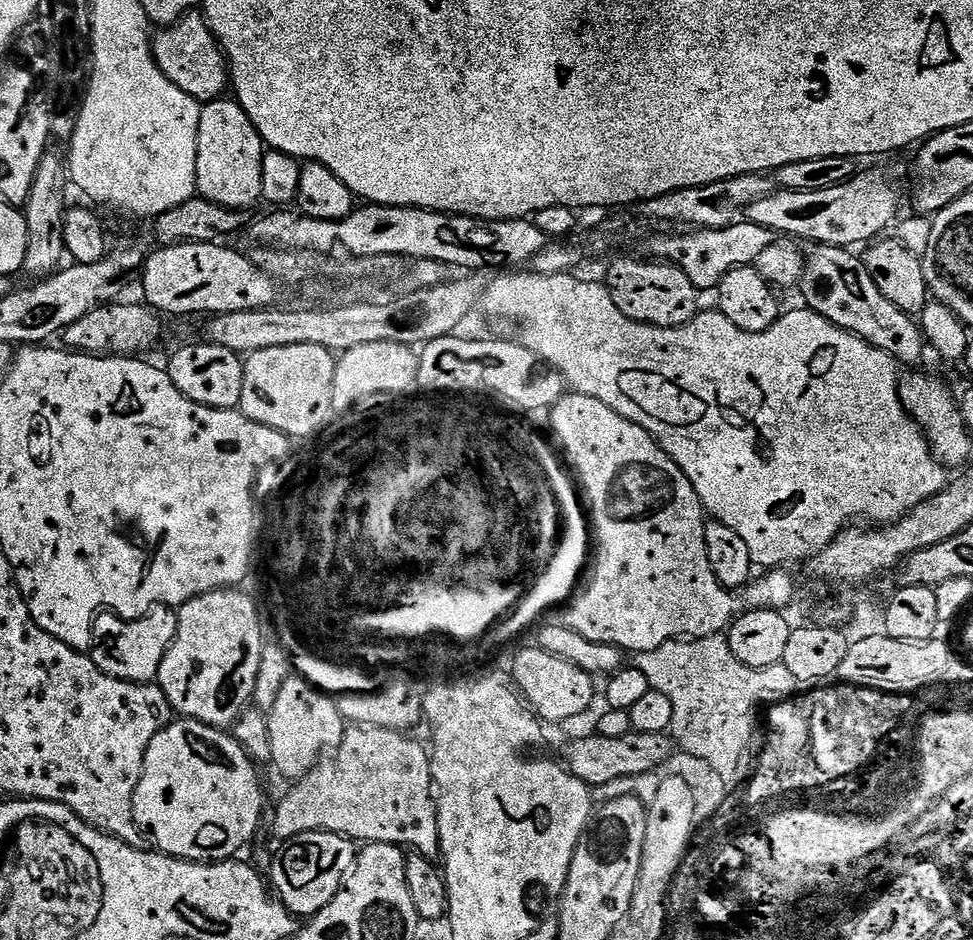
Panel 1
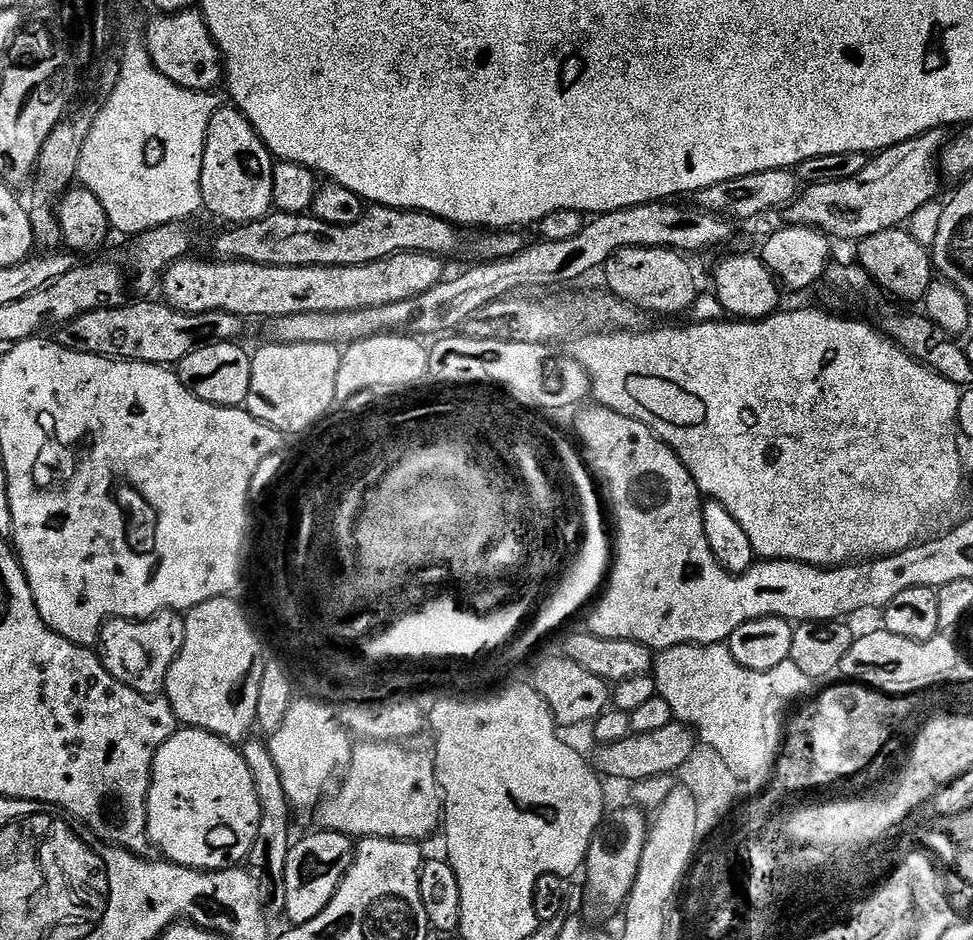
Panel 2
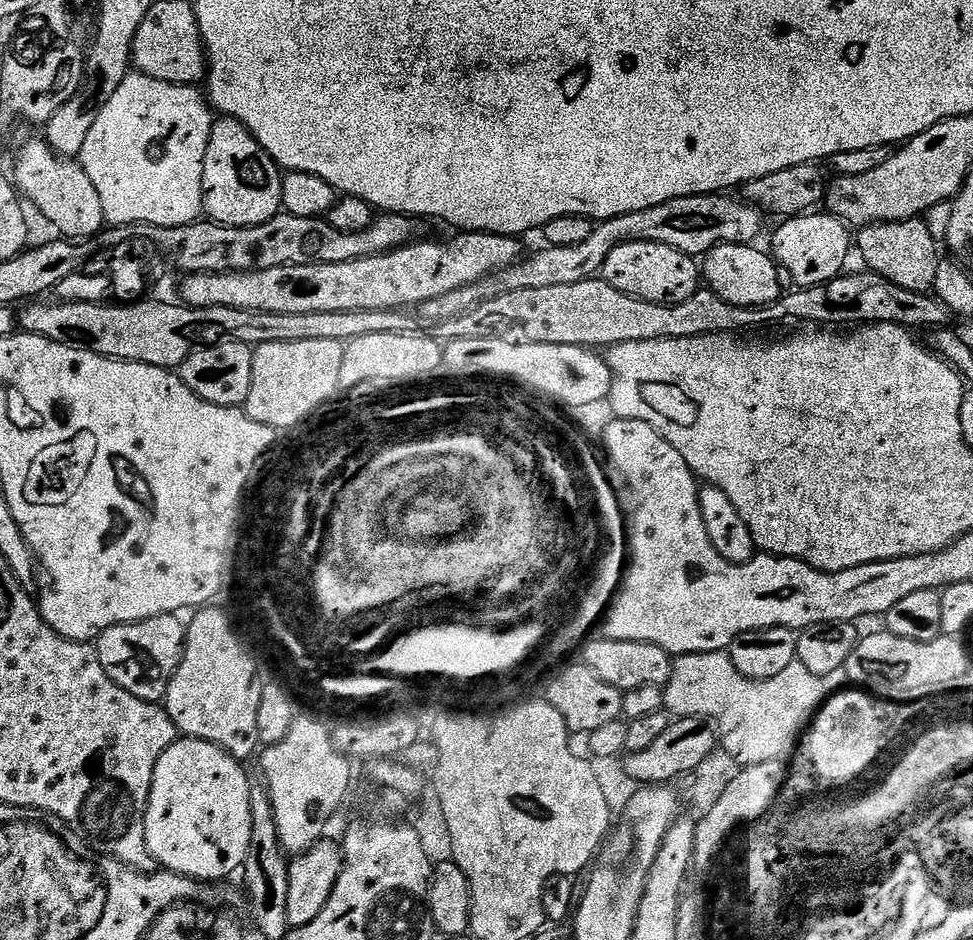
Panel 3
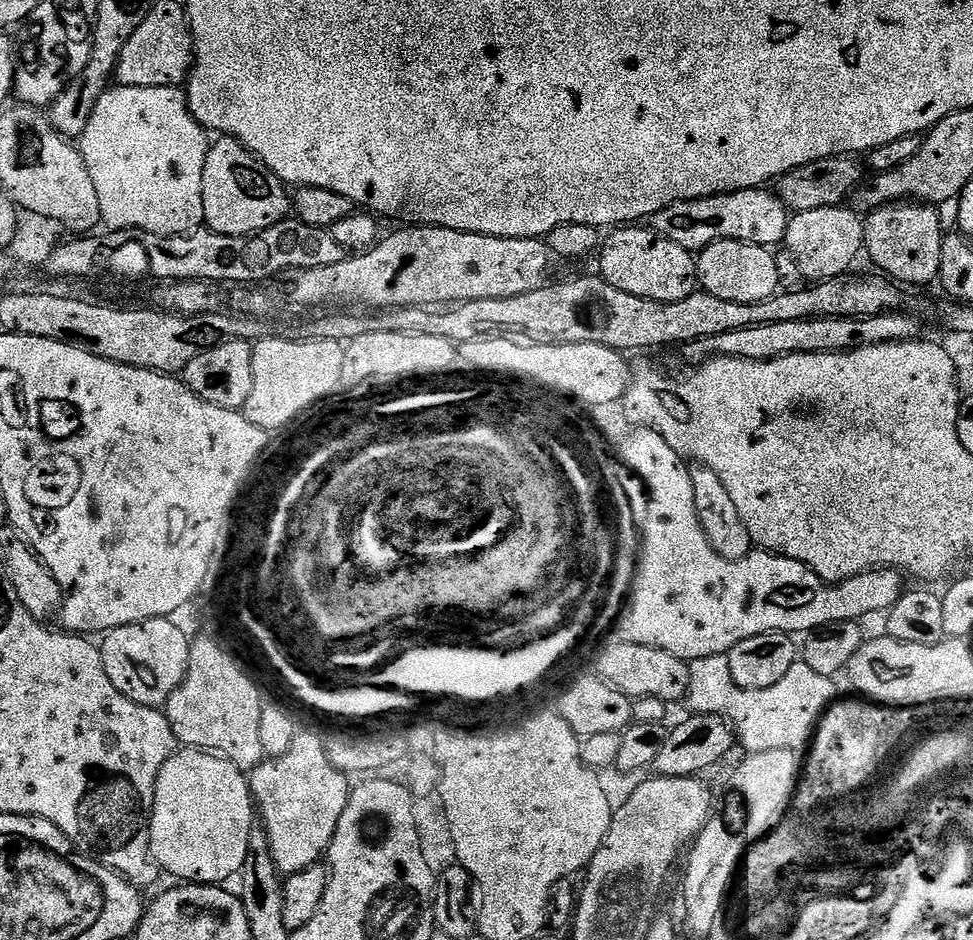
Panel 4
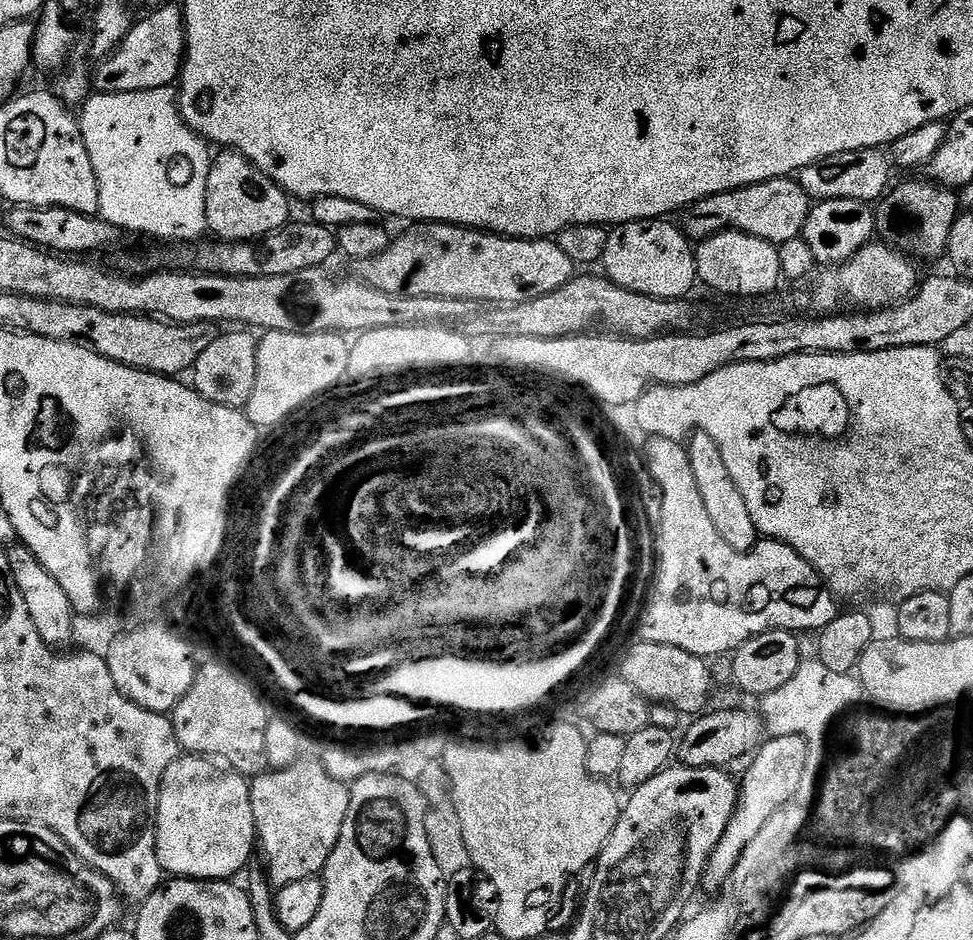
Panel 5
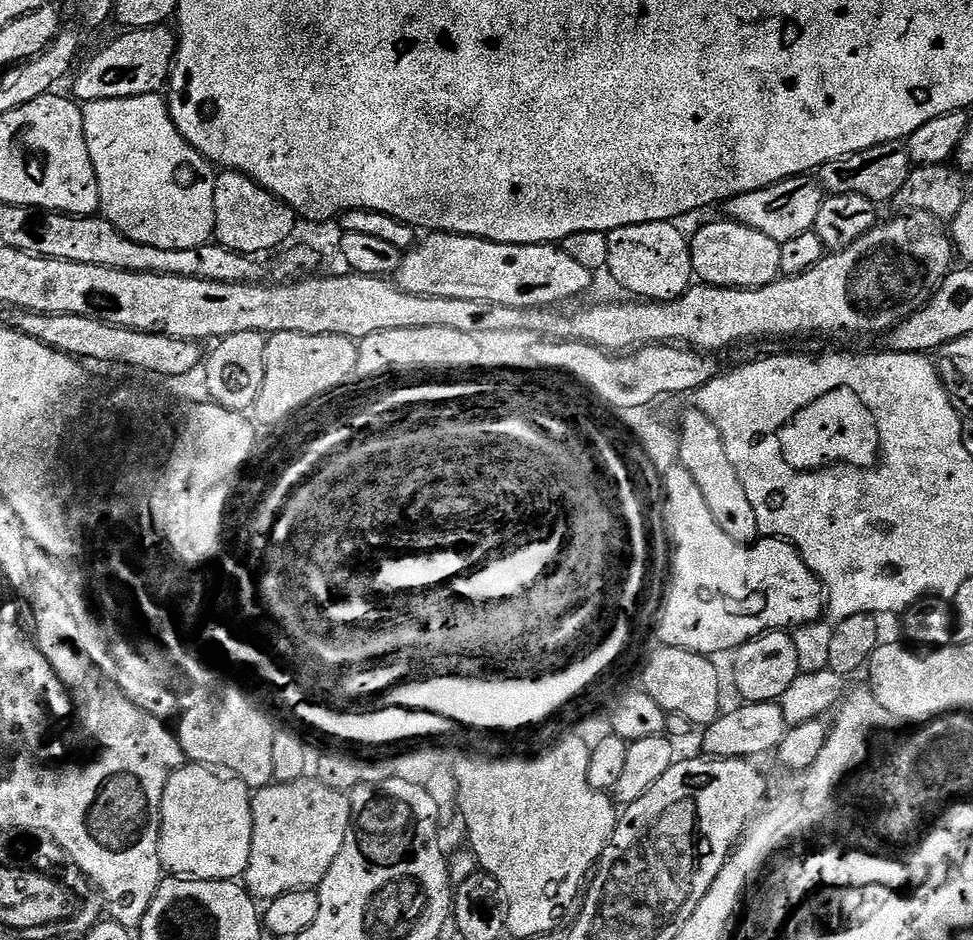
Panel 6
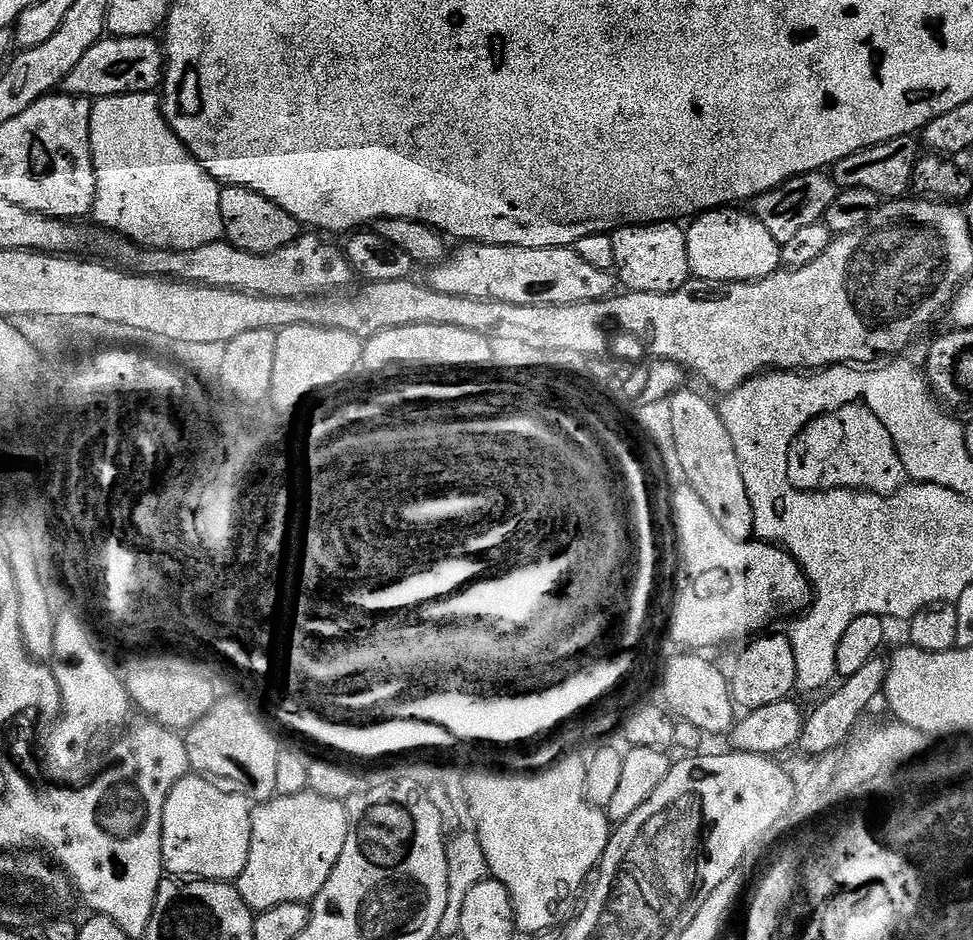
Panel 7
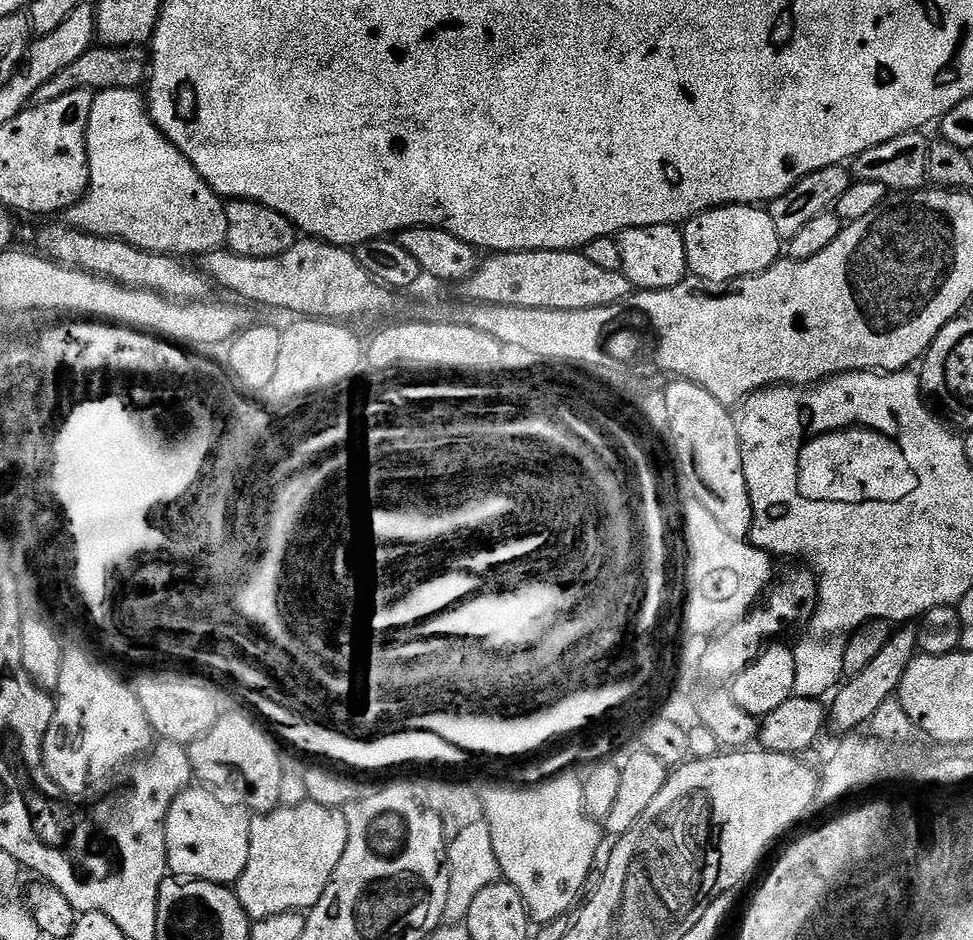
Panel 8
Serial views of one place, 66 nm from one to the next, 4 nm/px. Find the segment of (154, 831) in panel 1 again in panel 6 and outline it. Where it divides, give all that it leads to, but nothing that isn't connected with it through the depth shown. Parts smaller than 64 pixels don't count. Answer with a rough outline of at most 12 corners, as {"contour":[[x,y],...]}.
{"contour":[[177,768],[162,794],[161,865],[243,877],[247,784]]}

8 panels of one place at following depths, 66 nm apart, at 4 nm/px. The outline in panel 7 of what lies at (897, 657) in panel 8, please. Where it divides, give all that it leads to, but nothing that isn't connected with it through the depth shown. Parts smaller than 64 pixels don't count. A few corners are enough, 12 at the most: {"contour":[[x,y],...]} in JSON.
{"contour":[[866,662],[807,713],[799,751],[839,749],[881,695],[887,663]]}

